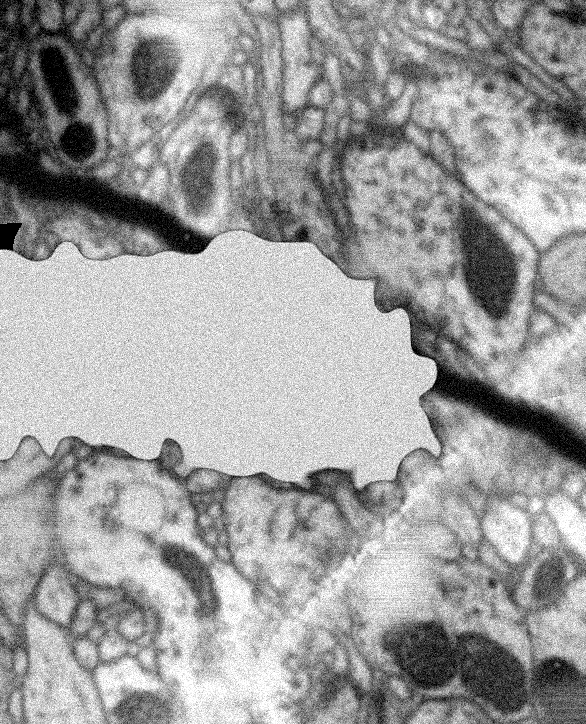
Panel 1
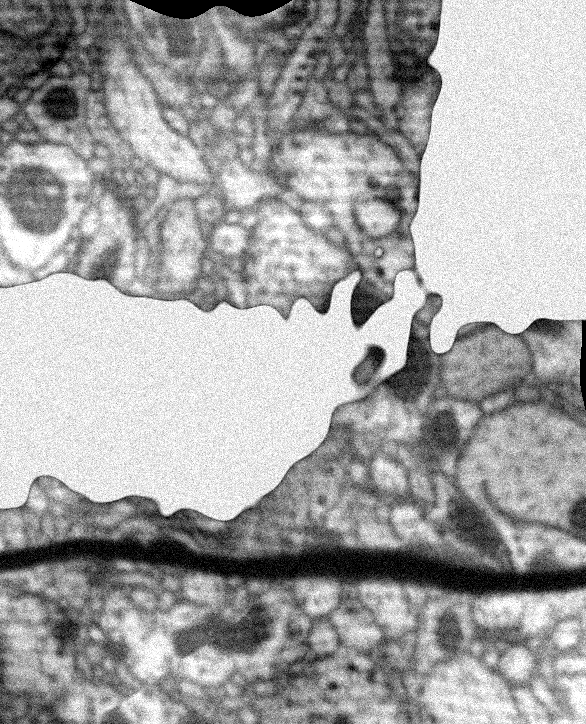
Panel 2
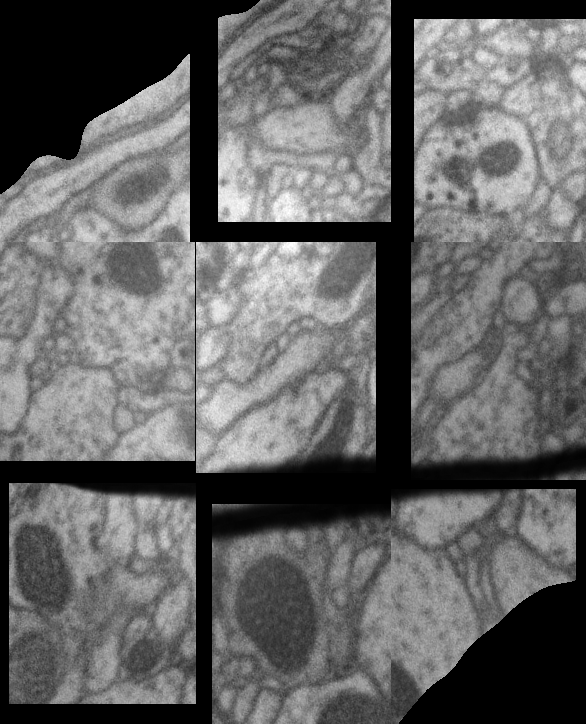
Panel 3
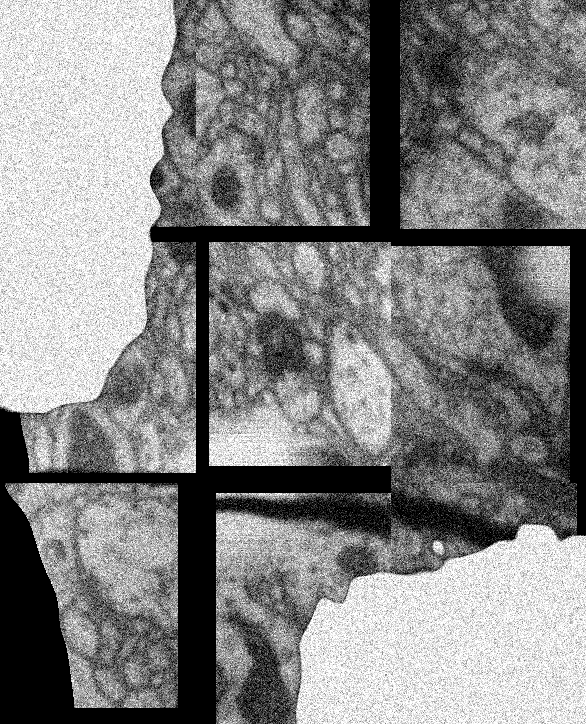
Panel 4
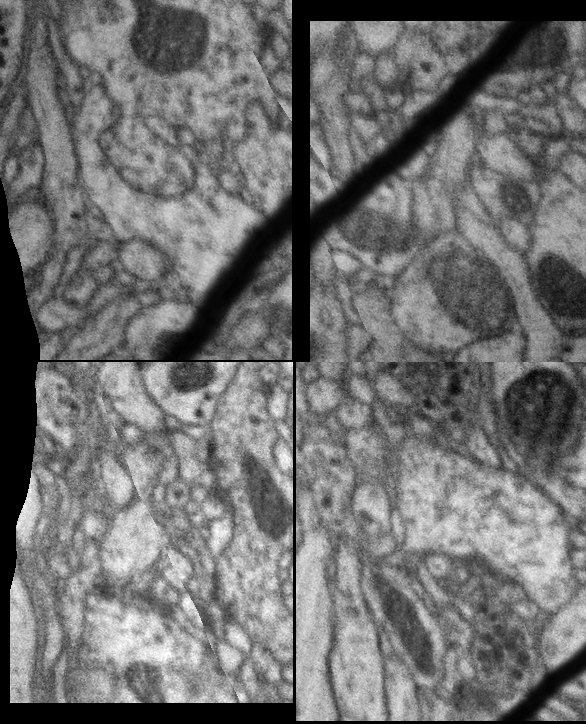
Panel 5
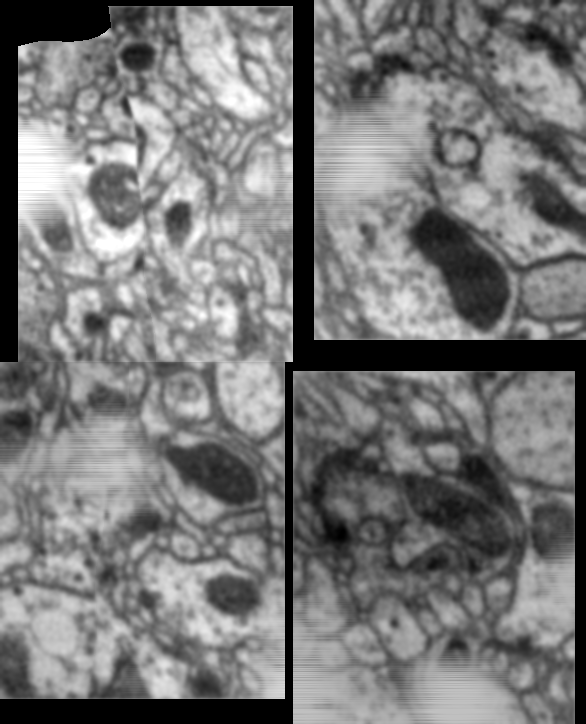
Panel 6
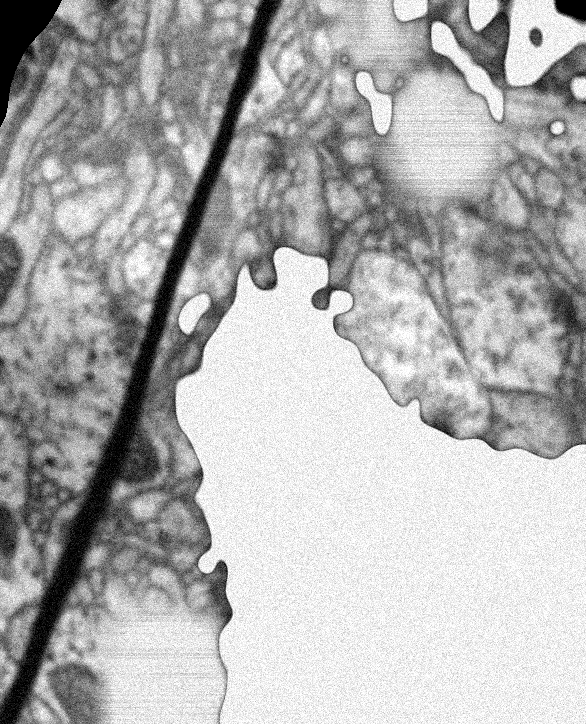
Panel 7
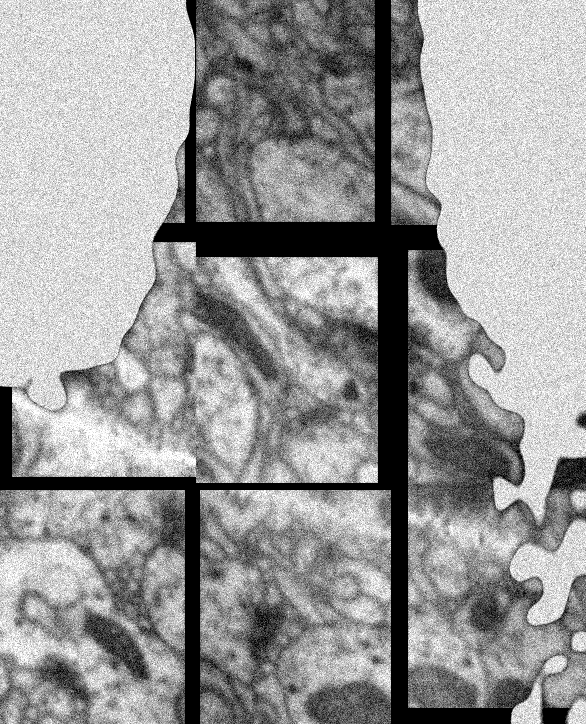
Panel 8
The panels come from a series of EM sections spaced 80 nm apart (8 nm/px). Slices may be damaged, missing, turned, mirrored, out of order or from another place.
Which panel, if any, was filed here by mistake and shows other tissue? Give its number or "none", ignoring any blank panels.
none

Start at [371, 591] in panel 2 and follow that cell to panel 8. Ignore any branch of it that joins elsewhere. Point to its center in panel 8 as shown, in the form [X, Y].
[448, 574]

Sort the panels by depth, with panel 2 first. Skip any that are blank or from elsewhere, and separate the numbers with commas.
2, 6, 4, 1, 8, 7, 3, 5

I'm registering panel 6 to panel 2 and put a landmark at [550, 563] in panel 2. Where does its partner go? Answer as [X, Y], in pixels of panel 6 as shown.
[562, 522]

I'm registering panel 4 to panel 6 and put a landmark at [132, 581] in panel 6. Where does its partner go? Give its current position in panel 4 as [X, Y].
[267, 563]

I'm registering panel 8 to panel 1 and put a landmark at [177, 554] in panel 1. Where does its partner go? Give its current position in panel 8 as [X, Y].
[104, 629]

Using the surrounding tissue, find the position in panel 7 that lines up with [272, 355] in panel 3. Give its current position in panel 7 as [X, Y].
[176, 348]

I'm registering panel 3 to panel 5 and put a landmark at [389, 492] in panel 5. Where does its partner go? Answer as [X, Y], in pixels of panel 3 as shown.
[463, 395]

